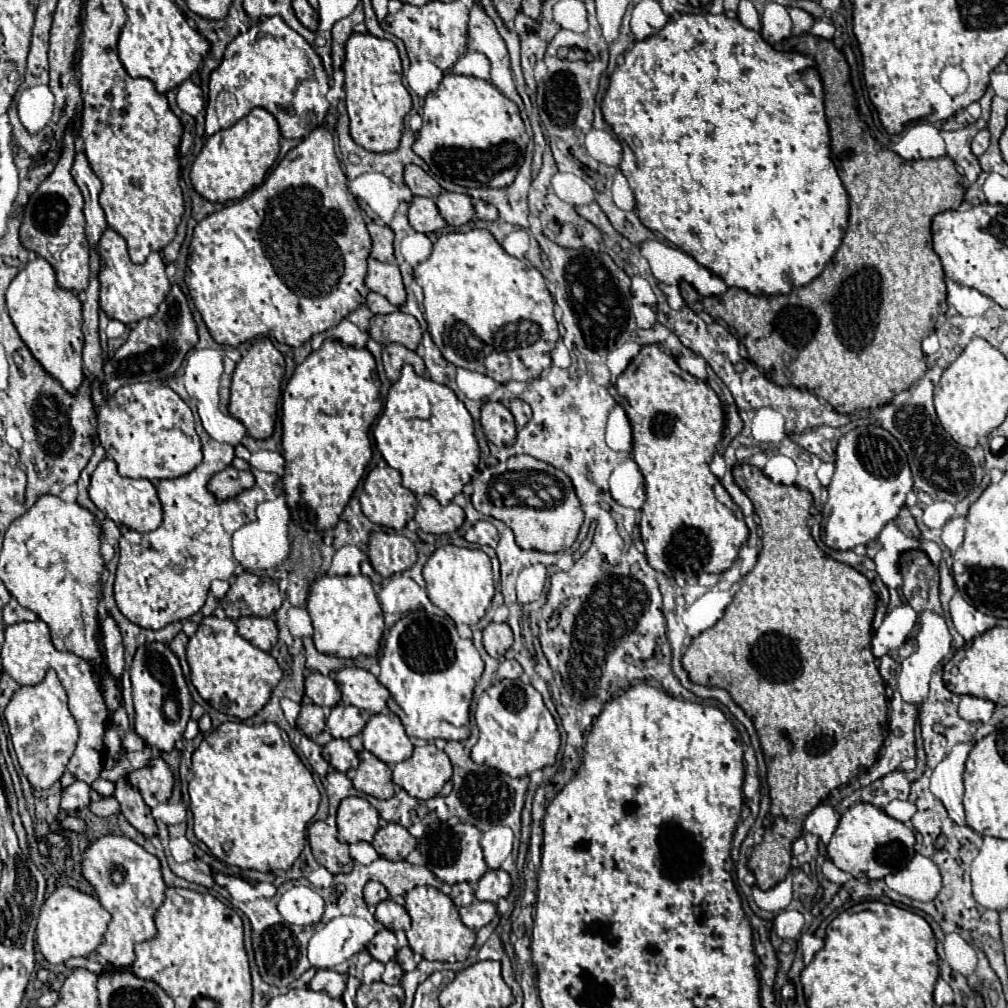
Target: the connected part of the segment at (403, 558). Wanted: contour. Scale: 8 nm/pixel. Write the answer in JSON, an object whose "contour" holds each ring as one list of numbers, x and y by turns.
{"contour":[[372,532,368,544,368,558,372,568,388,578,392,574,400,574,414,566,416,562,416,546,406,536]]}

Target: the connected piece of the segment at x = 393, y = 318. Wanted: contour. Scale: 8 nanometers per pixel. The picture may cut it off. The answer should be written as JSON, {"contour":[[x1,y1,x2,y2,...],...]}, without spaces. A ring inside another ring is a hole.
{"contour":[[396,310,392,314,376,314,370,320,370,336,382,346,396,342,416,350,422,340,422,328,414,316]]}

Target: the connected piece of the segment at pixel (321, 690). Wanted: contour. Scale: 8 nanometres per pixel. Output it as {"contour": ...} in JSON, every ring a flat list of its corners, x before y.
{"contour":[[312,672,310,676,306,676,306,690,304,692,314,704,328,706,328,708,336,706,340,702,340,698,342,698,334,678,322,676,320,672]]}

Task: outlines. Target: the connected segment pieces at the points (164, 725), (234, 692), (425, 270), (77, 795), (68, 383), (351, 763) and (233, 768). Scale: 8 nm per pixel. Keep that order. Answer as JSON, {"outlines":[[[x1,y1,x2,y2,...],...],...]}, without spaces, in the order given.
{"outlines":[[[162,642,140,646,134,654,130,678,134,688,136,734,148,746,158,748,160,752,172,752,176,748,176,742,184,738,184,730,190,720,190,708,192,708,192,696,188,692,176,654]],[[204,618,186,646,186,658,190,664,190,680,200,696,218,712,238,720,248,720,258,714,282,678,278,662,268,652,240,638,230,618]],[[488,230,442,234,436,240,430,258,414,268,414,280,424,292,428,332,442,356,454,366,486,374,500,384,508,384,512,380,530,380,550,368,550,350,556,346,560,334,546,280,534,266,506,254,506,250]],[[74,782,72,786,68,786,64,792,62,792,62,810,68,812,68,814,74,814,78,812,80,808,88,806,90,804,90,786,86,782]],[[38,256,32,262,28,262,26,268,18,272,18,276,10,282,10,288,6,292,6,304,20,338,30,348,34,358,44,366,48,374,58,378,70,394,74,394,84,376,82,304,76,298,76,294,60,288,56,284,56,274,52,266]],[[330,740,322,748,322,756,332,764,338,772,348,772,358,766,358,754,352,750,348,740]],[[220,724,194,750,190,770,194,834,218,860,258,872,292,868,304,850,306,828,318,812,320,792,278,724]]]}

